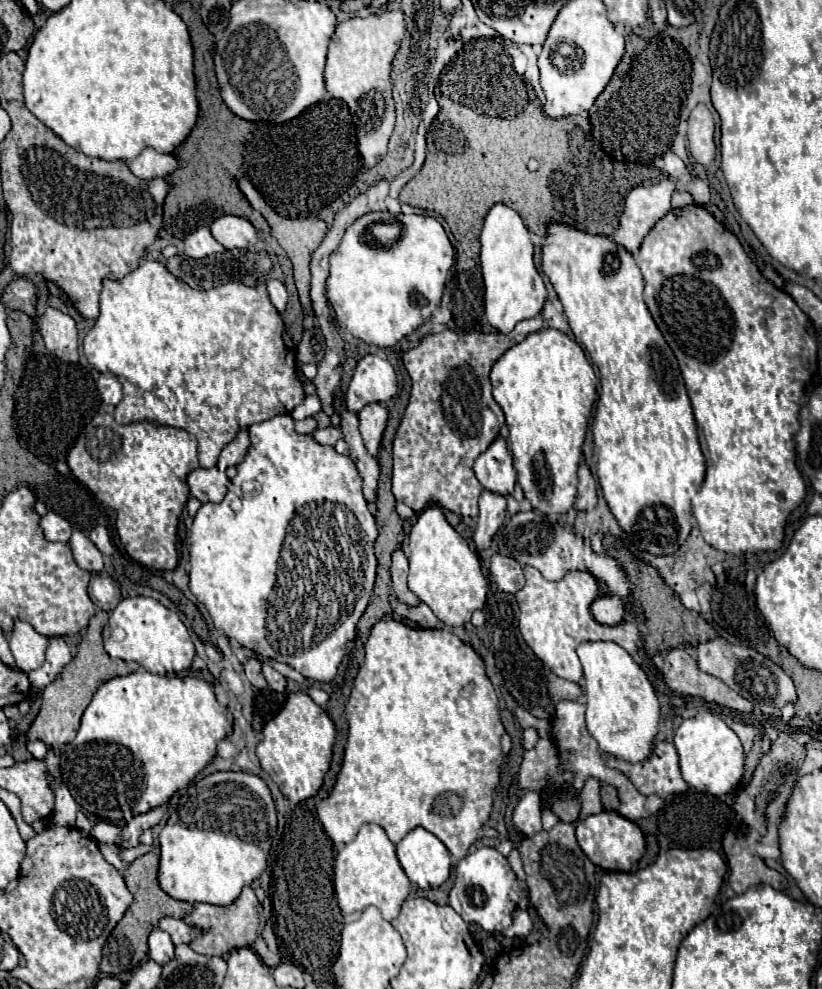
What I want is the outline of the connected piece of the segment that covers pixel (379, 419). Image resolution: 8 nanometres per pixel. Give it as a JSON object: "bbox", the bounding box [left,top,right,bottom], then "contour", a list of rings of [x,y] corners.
{"bbox":[358,403,388,457],"contour":[[[372,403],[372,405],[366,405],[358,413],[358,419],[360,419],[360,433],[362,433],[362,439],[364,439],[364,445],[366,445],[368,453],[376,457],[380,441],[382,441],[382,433],[386,429],[388,411],[382,405]]]}

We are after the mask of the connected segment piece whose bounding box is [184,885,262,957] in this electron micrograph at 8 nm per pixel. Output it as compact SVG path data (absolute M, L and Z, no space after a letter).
M246 885L240 893L240 897L226 907L216 907L216 905L208 905L208 903L198 903L194 907L194 911L190 915L184 917L184 921L188 925L198 925L202 927L206 933L202 933L198 939L194 939L190 943L190 947L202 955L224 955L230 953L236 947L252 947L256 943L256 939L260 941L260 901L254 895L254 889L250 885Z

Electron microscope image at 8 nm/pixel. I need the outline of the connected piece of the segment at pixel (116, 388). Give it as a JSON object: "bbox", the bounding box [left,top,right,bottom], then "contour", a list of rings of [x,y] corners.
{"bbox":[96,375,122,405],"contour":[[[100,375],[96,381],[96,387],[100,391],[100,397],[108,405],[118,405],[122,399],[122,385],[114,375]]]}

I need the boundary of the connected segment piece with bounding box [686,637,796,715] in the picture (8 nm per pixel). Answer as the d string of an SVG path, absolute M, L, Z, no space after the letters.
M714 637L698 645L686 645L686 649L694 651L694 659L704 673L722 679L732 691L752 701L766 715L776 715L784 707L784 703L792 703L796 699L792 679L776 663L772 663L768 657L760 655L750 647L744 649L726 641L724 637Z

